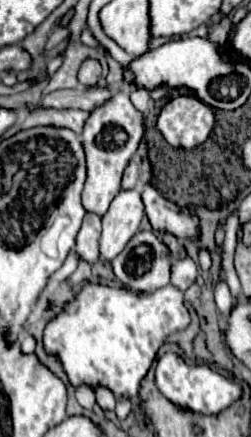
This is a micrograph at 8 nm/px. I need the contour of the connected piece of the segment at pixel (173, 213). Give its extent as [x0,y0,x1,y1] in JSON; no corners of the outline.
[142,182,198,238]

